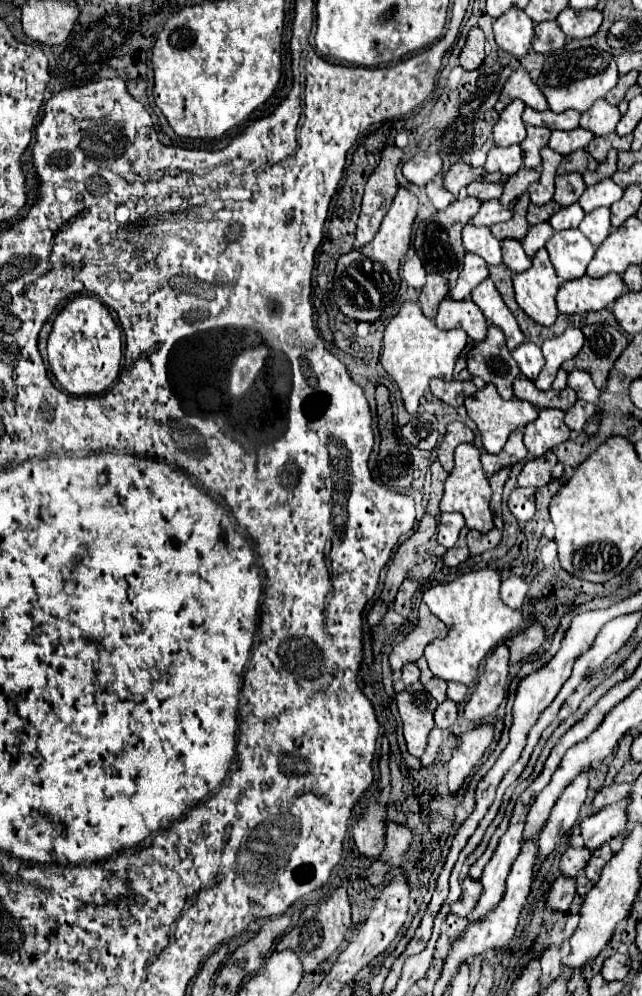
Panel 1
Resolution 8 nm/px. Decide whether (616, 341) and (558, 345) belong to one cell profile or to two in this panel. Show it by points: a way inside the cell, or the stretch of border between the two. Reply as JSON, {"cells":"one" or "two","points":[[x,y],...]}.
{"cells":"two","points":[[562,368],[562,365],[566,361],[575,358],[583,347],[584,334],[581,326]]}

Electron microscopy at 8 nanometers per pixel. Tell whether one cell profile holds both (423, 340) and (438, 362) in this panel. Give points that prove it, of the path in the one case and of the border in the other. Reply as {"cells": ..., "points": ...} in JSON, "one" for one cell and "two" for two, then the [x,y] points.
{"cells":"one","points":[[438,348]]}

